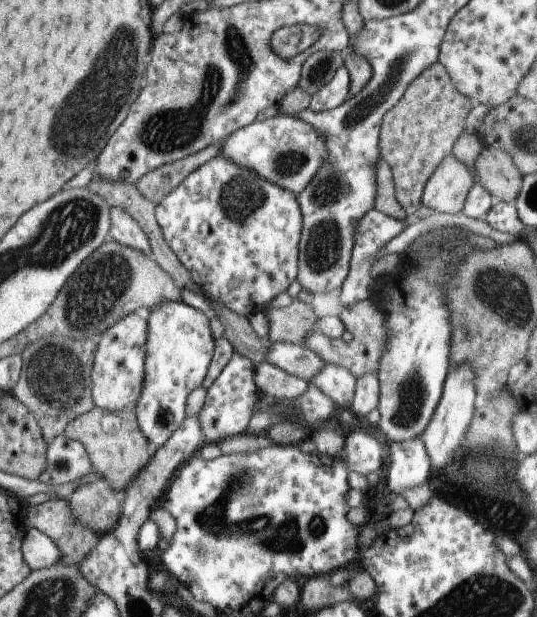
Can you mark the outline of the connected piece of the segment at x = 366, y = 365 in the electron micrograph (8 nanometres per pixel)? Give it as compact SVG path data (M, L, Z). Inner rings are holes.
M366 298L357 301L352 307L342 307L338 317L343 322L344 329L348 329L348 333L352 334L352 337L348 337L348 341L342 341L341 338L332 339L326 337L323 333L320 333L320 330L314 329L307 336L303 345L308 345L326 364L342 366L355 378L368 372L377 373L379 357L383 352L383 345L387 336L382 313L378 311L372 300Z

